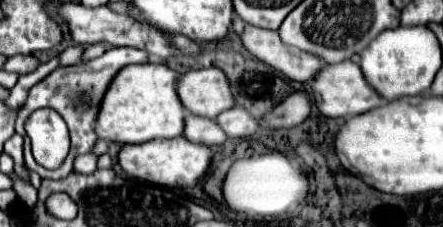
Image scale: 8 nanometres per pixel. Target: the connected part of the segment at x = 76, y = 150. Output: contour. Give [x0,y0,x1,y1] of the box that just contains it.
[16,48,148,180]

